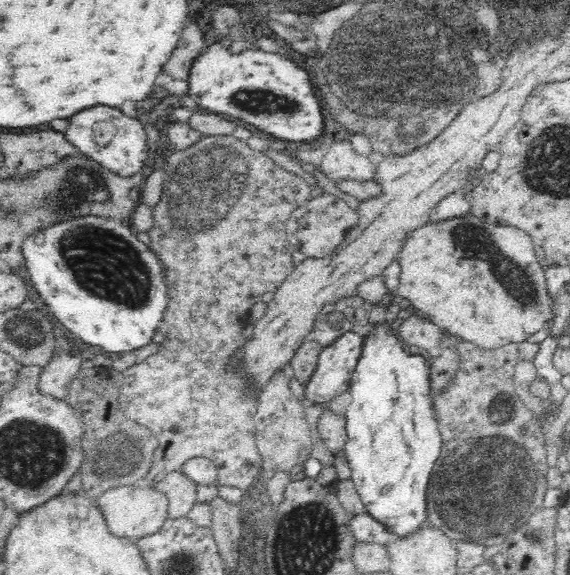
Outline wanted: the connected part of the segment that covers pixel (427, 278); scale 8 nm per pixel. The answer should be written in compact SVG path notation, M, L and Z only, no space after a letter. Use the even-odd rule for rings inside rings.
M471 215L438 221L430 220L424 225L407 231L404 234L402 245L397 255L395 255L395 261L400 268L398 294L405 299L409 299L410 305L415 307L419 314L423 315L425 318L427 317L429 321L433 322L436 326L447 331L454 339L467 339L473 341L473 344L481 346L481 348L497 348L498 346L507 344L509 341L517 341L518 343L525 341L530 334L544 328L544 324L550 318L554 317L551 310L549 310L549 297L547 297L544 270L537 261L532 240L529 238L529 235L522 230L491 224Z

